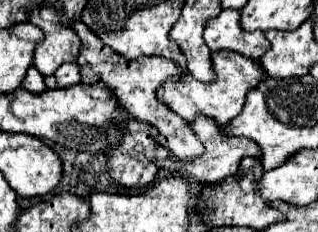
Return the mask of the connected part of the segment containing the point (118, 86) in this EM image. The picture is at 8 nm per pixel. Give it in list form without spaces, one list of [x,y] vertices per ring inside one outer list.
[[[71,21],[71,27],[81,39],[81,51],[77,55],[77,65],[79,65],[83,83],[87,85],[103,83],[105,87],[109,87],[113,95],[117,97],[119,109],[125,109],[125,113],[131,119],[137,119],[137,121],[143,121],[155,127],[159,133],[157,143],[167,147],[171,153],[175,153],[177,159],[189,159],[189,157],[203,153],[203,145],[199,143],[195,133],[187,127],[187,123],[179,115],[169,111],[169,107],[165,107],[155,97],[157,89],[161,87],[161,83],[167,81],[167,77],[181,77],[181,75],[187,75],[187,71],[179,69],[173,61],[163,59],[163,57],[139,57],[137,61],[127,61],[125,57],[113,53],[113,49],[103,45],[101,39],[97,39],[91,33],[91,29],[87,29],[87,25],[83,25],[81,21]]]

